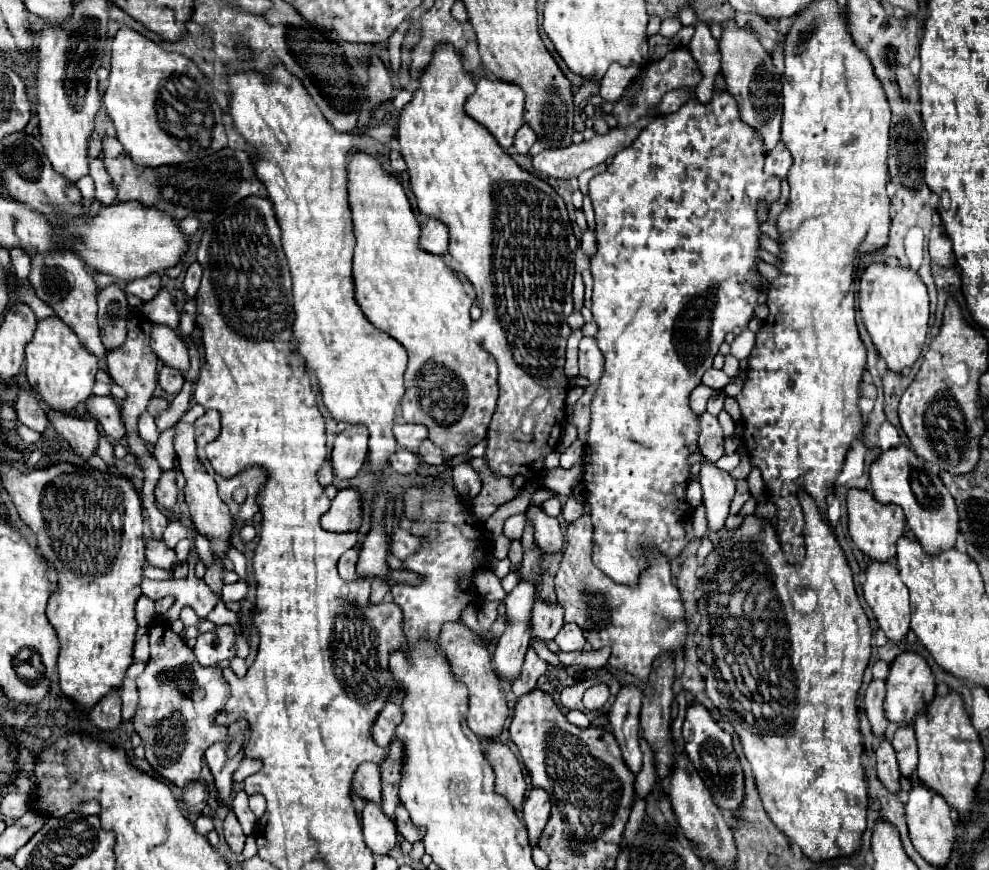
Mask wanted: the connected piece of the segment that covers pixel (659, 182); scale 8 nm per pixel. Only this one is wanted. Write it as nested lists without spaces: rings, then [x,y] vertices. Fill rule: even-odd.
[[[675,48],[667,52],[661,60],[655,60],[651,64],[645,64],[639,78],[627,86],[627,96],[621,96],[611,110],[611,116],[617,118],[619,126],[635,124],[645,118],[647,126],[639,132],[639,136],[621,152],[615,154],[613,164],[607,166],[603,174],[597,174],[589,182],[589,196],[593,200],[593,212],[595,212],[595,234],[597,234],[597,250],[591,256],[591,274],[593,274],[593,294],[591,312],[593,320],[599,326],[597,332],[597,344],[599,350],[605,356],[605,374],[597,386],[597,392],[591,402],[591,428],[589,428],[589,438],[585,444],[585,458],[583,458],[583,490],[585,490],[585,500],[591,504],[591,522],[595,528],[595,548],[593,548],[593,564],[603,570],[611,580],[621,582],[621,584],[633,584],[637,582],[639,572],[645,568],[645,560],[639,552],[639,546],[643,542],[651,542],[659,552],[663,552],[669,560],[675,560],[681,550],[687,544],[687,534],[683,530],[683,516],[685,512],[679,512],[681,502],[685,500],[685,490],[689,484],[689,464],[687,456],[695,452],[697,448],[697,434],[699,434],[699,424],[697,424],[697,414],[691,412],[689,408],[689,394],[691,390],[701,384],[701,376],[705,370],[711,368],[715,354],[719,352],[719,344],[725,342],[727,334],[731,334],[735,328],[745,330],[747,322],[753,316],[753,310],[757,306],[757,296],[759,296],[759,284],[761,284],[761,274],[757,270],[757,264],[761,262],[759,250],[761,250],[761,222],[757,216],[759,206],[771,208],[775,200],[781,196],[781,178],[777,176],[765,176],[763,164],[765,164],[765,146],[761,134],[745,124],[741,120],[741,112],[737,106],[737,100],[733,98],[731,92],[727,90],[715,90],[713,96],[707,104],[699,102],[695,96],[697,84],[703,80],[703,74],[699,70],[697,60],[689,52],[689,48]],[[687,88],[691,98],[685,102],[677,112],[673,114],[653,114],[653,110],[659,106],[661,98],[671,92]]]

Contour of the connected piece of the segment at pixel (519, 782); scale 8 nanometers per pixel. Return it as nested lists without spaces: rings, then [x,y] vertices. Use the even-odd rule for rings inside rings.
[[[499,740],[485,742],[485,758],[495,772],[495,792],[505,796],[513,808],[521,808],[525,798],[525,780],[515,754]]]

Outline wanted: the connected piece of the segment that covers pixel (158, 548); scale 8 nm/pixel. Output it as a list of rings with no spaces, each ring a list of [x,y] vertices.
[[[149,538],[147,542],[147,562],[155,568],[163,568],[163,570],[173,570],[179,560],[175,556],[175,552],[171,548],[167,548],[167,544],[161,540],[161,542],[155,542]]]

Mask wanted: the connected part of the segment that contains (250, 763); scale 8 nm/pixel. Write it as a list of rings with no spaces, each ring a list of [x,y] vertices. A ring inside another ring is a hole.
[[[243,758],[239,768],[233,772],[233,782],[243,782],[247,776],[259,772],[259,768],[261,768],[261,762],[251,760],[251,758]]]

